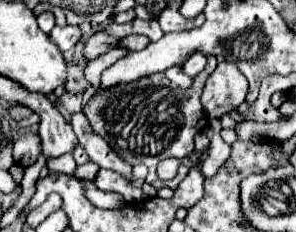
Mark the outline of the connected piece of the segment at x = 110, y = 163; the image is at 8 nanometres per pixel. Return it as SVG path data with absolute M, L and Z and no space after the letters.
M82 112L72 114L70 126L76 132L76 138L78 138L80 146L86 150L86 154L90 156L92 162L96 162L100 168L114 170L114 172L122 174L126 180L132 182L132 166L112 152L112 148L106 144L106 140L102 140L92 130L92 126L88 124L88 120L86 120L86 116Z

